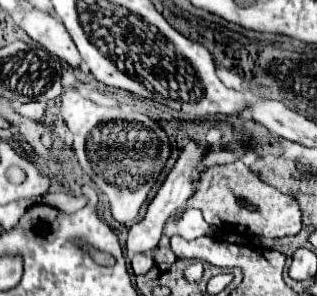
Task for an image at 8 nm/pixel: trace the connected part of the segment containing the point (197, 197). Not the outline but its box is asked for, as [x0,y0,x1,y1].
[187,162,301,238]

